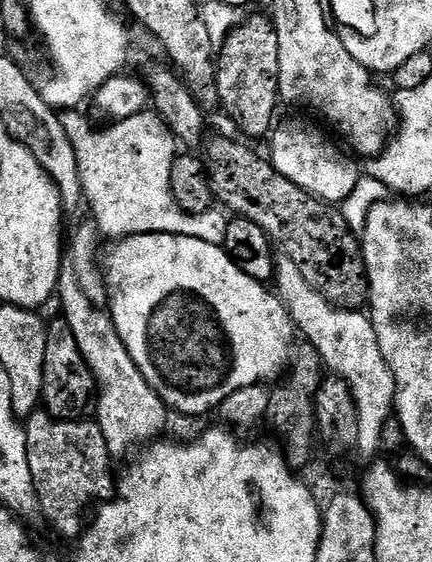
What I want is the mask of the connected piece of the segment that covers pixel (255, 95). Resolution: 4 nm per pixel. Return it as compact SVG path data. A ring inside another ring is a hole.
M247 17L224 40L224 44L217 51L216 61L221 113L226 113L247 134L247 139L265 139L276 122L274 109L280 106L280 48L273 21L269 17Z

